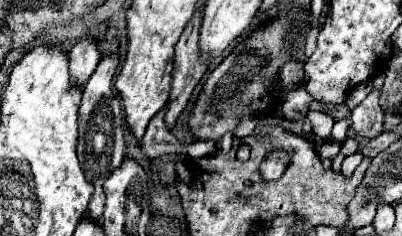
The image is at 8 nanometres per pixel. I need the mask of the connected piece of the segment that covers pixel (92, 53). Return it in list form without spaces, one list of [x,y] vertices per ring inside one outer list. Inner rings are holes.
[[[91,36],[83,38],[73,46],[69,58],[71,58],[71,78],[77,82],[77,86],[83,86],[99,64],[97,42]]]

